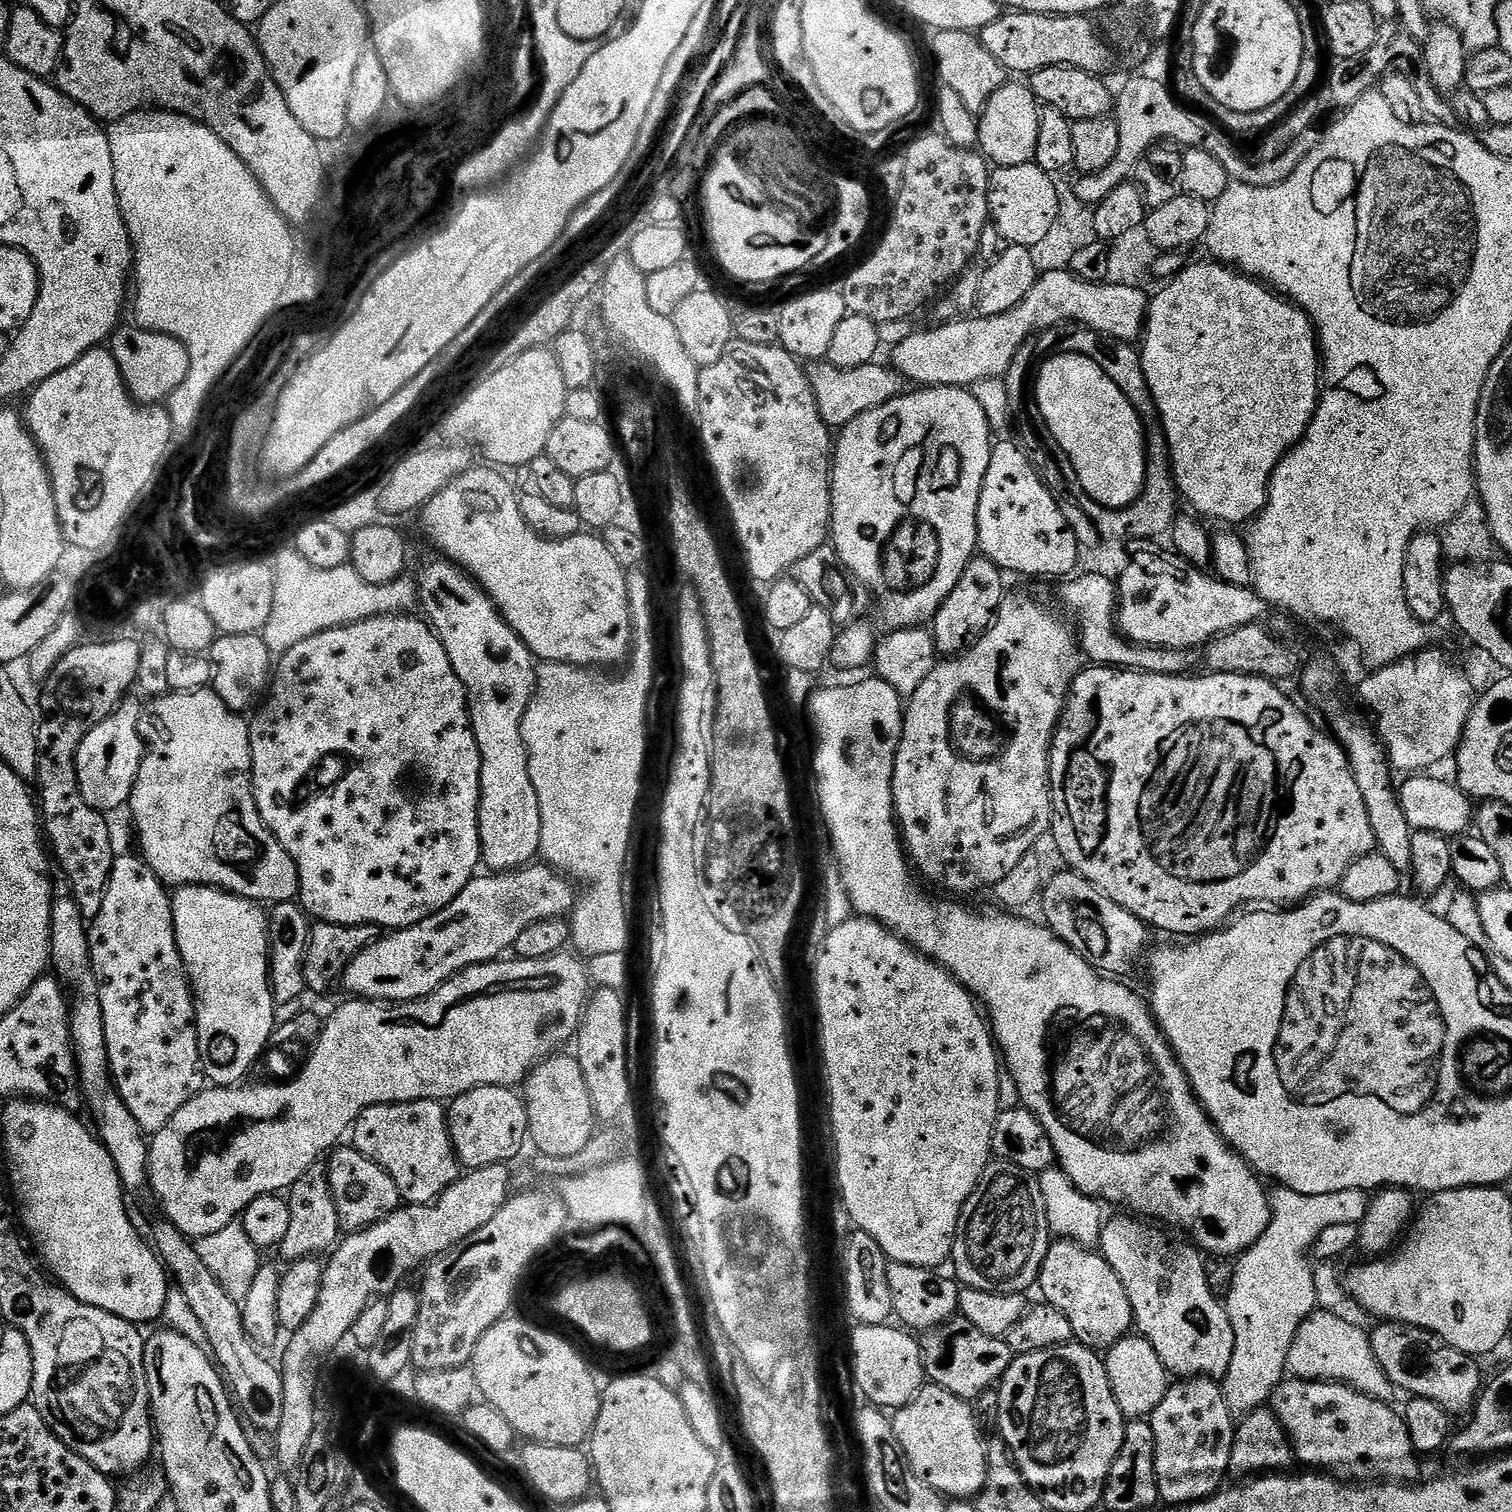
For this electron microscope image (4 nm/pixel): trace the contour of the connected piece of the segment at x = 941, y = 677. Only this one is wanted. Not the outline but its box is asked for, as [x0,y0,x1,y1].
[892,592,1082,892]

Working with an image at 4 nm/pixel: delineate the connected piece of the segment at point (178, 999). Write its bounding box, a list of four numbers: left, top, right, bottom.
[88,855,206,1134]

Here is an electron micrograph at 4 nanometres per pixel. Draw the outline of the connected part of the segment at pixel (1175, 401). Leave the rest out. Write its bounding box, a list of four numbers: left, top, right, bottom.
[1138,258,1322,526]

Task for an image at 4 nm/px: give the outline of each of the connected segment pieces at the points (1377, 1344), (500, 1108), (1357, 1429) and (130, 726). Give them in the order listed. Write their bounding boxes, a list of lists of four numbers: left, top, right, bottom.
[[1371,1322,1481,1414],[446,1086,530,1170],[1270,1378,1419,1482],[76,698,146,814]]

